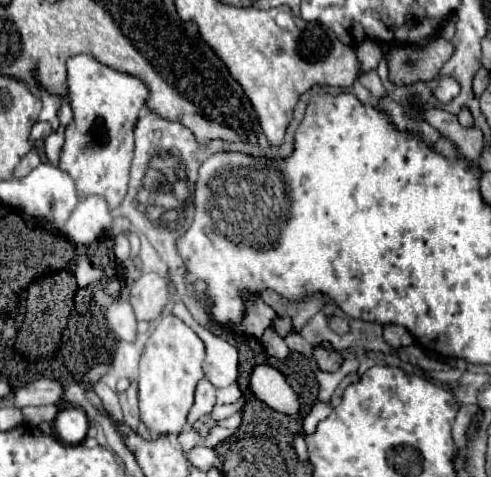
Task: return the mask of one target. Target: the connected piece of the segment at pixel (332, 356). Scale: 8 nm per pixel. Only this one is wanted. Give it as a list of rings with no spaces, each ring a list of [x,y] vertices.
[[[317,346],[313,350],[313,360],[317,362],[319,370],[323,370],[323,372],[335,372],[335,370],[339,370],[339,366],[343,362],[343,356],[337,350],[327,350],[327,348]]]

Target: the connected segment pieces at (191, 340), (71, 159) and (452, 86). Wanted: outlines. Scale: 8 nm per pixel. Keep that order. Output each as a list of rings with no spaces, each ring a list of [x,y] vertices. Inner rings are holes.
[[[165,314],[147,340],[137,378],[141,422],[147,426],[153,438],[183,432],[187,414],[193,406],[195,384],[203,378],[203,358],[205,344],[201,342],[201,338],[179,318],[175,318],[173,314]]]
[[[79,54],[67,60],[67,88],[73,108],[73,122],[65,130],[65,146],[61,150],[59,168],[75,180],[81,198],[91,194],[101,196],[113,210],[127,194],[131,134],[139,112],[147,102],[149,90],[139,78],[103,66],[87,54]],[[95,122],[101,122],[101,132],[107,134],[103,142],[99,140],[97,130],[93,130]]]
[[[443,78],[443,80],[439,82],[439,86],[437,86],[437,90],[435,90],[433,96],[435,96],[439,102],[447,104],[447,102],[451,102],[453,98],[459,96],[459,90],[461,90],[461,86],[459,86],[453,78]]]

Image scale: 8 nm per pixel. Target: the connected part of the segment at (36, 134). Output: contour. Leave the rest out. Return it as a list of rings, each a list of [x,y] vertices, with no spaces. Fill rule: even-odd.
[[[37,122],[31,130],[31,142],[45,140],[49,134],[51,134],[51,124],[49,122]]]

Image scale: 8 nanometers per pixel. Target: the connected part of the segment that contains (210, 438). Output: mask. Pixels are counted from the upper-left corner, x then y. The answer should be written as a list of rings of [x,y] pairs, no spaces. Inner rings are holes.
[[[213,426],[213,428],[209,430],[209,434],[203,438],[203,444],[205,444],[207,448],[215,448],[219,442],[223,442],[225,438],[229,438],[231,434],[233,434],[233,430],[229,430],[229,428]]]

